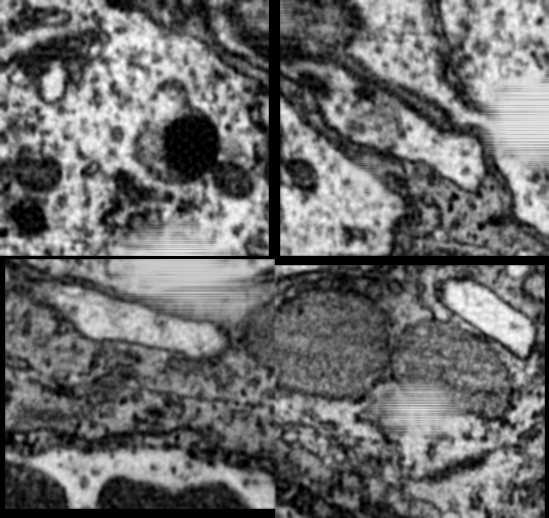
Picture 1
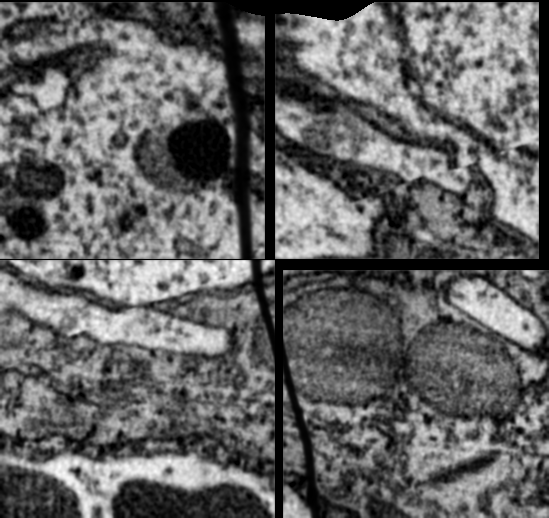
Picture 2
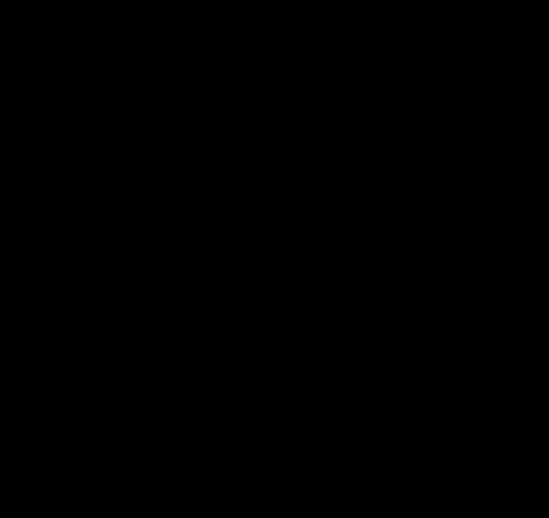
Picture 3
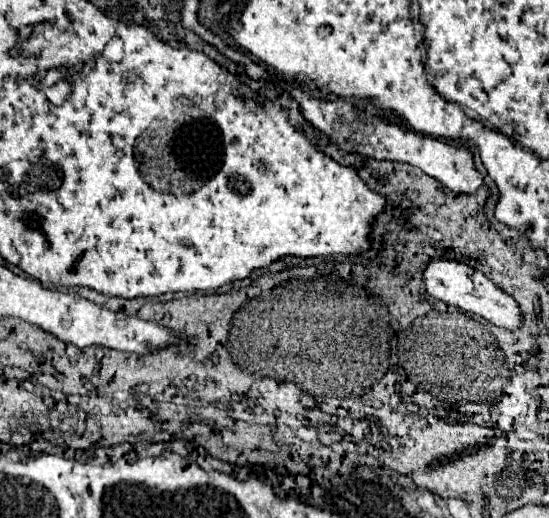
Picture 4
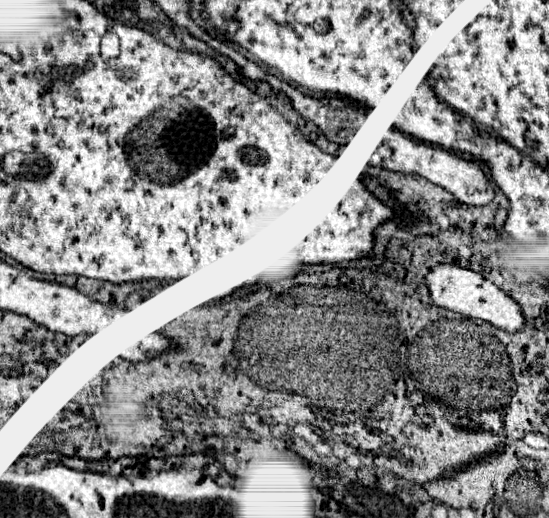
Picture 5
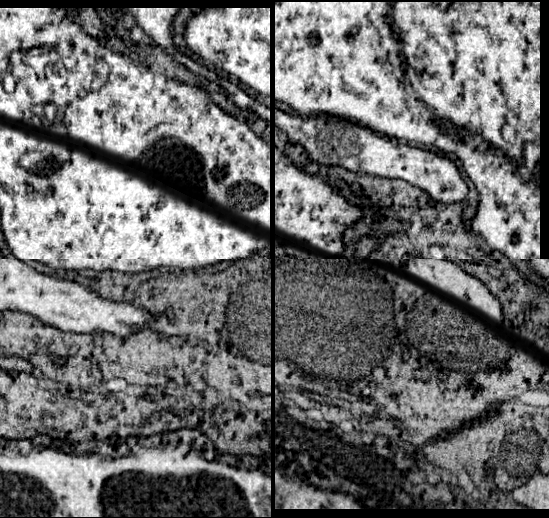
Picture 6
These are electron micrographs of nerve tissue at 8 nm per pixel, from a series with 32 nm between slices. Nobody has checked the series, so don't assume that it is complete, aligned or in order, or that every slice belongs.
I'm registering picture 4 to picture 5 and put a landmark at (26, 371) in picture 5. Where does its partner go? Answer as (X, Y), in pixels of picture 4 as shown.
(36, 381)

